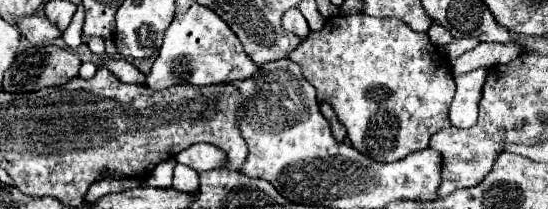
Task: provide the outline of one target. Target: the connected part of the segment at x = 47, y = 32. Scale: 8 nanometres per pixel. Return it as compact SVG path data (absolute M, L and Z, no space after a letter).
M39 16L21 18L17 22L17 28L33 46L51 44L55 38L59 38L63 34L55 24L51 24L47 18L39 18Z

